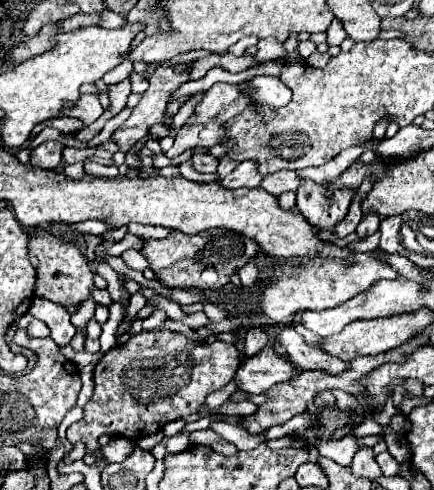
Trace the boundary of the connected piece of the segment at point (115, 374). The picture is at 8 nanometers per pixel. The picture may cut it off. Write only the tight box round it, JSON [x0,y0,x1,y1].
[66,329,240,457]

